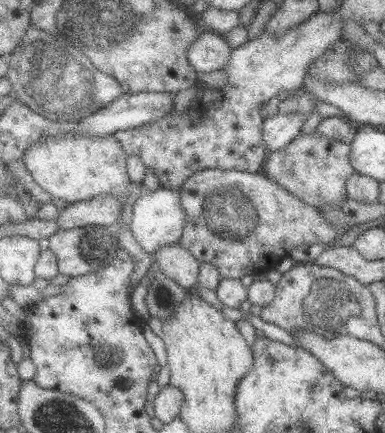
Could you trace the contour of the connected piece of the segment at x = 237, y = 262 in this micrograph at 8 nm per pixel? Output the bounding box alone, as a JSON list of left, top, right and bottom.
[179,169,354,279]

